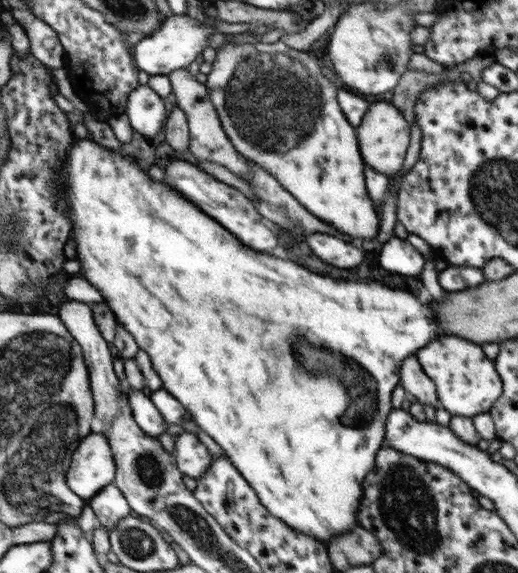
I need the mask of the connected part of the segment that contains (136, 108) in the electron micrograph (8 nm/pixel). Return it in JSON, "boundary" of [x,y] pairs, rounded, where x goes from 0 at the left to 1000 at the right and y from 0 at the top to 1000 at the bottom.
{"boundary":[[[272,147],[249,166],[243,199],[259,229],[292,246],[322,204],[315,173],[286,147]]]}

